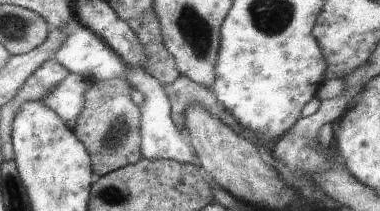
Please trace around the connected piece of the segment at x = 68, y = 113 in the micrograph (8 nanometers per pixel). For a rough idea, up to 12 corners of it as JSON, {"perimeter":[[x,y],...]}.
{"perimeter":[[67,73],[36,101],[72,129],[85,108],[88,79]]}

